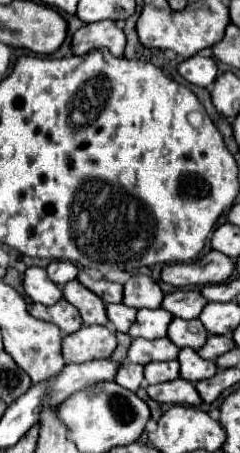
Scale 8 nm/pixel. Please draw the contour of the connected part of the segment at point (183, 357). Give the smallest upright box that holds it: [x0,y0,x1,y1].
[178,348,216,382]

